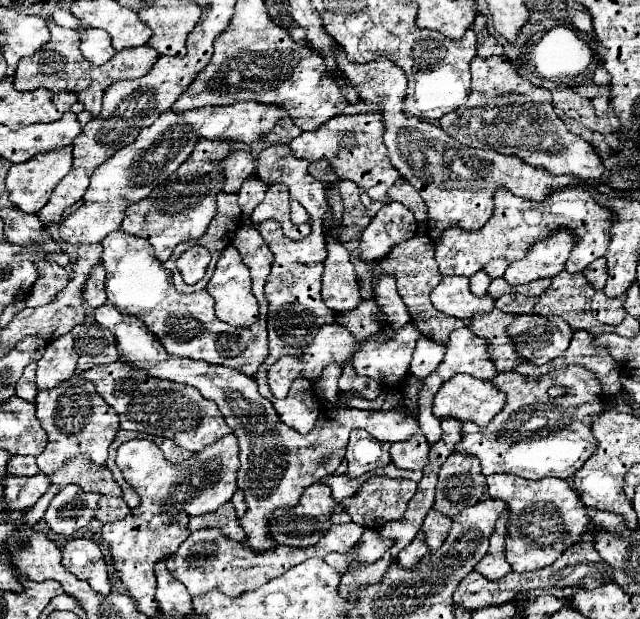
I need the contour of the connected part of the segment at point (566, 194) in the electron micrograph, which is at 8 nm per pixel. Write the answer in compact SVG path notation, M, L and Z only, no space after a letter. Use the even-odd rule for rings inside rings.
M576 185L576 187L566 187L562 191L556 191L546 201L536 203L536 201L520 199L500 187L494 197L494 215L482 229L460 231L458 227L450 227L442 233L442 237L436 243L438 269L442 275L472 277L492 259L500 257L506 259L508 263L524 259L524 255L536 241L552 235L552 231L556 229L568 229L570 233L576 235L578 243L566 261L566 271L572 273L584 271L594 259L604 255L608 243L606 237L610 233L610 227L614 225L612 221L614 213L606 207L600 207L594 195L596 195L594 189Z

